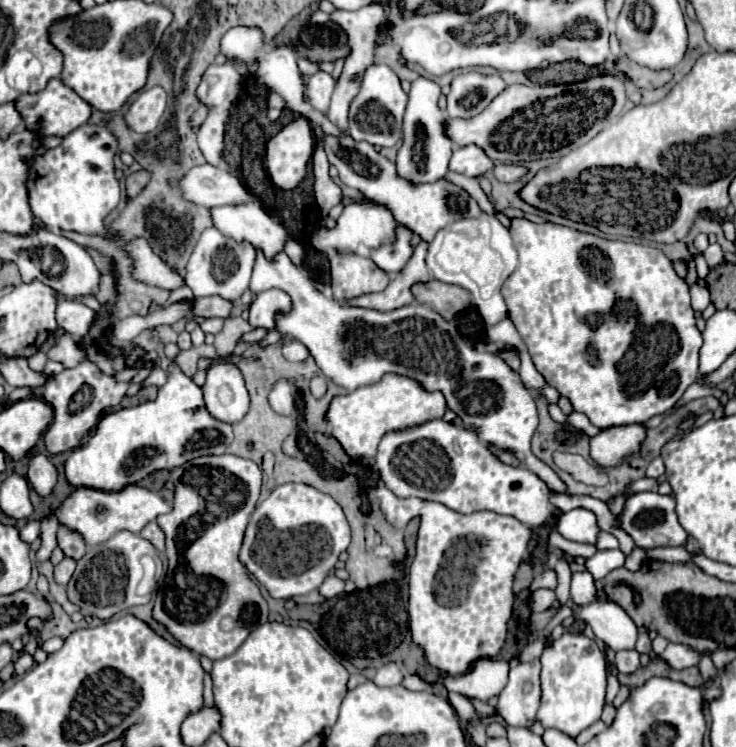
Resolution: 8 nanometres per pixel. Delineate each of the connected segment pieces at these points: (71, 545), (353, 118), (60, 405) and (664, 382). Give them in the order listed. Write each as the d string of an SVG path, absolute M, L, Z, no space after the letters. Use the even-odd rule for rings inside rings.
M58 526L58 546L66 556L74 560L80 560L86 554L84 538L80 538L80 534L76 534L74 530L68 530L66 526Z
M372 64L360 80L360 92L350 102L350 136L372 146L394 146L402 138L402 116L408 94L402 90L398 76L384 64Z
M80 362L76 368L62 370L56 376L50 376L44 386L44 402L54 410L54 418L46 432L42 434L44 444L50 454L60 454L80 446L84 434L88 434L100 420L104 412L116 408L128 390L128 382L116 382L114 378L102 374L94 362Z
M510 218L510 234L518 252L518 268L506 278L502 286L502 296L508 306L508 316L514 322L516 330L520 332L524 344L528 346L528 352L538 368L538 372L544 376L546 384L556 388L560 396L568 398L576 412L582 412L590 418L590 422L598 428L610 428L610 426L628 426L628 424L642 424L650 420L652 416L664 414L682 398L684 390L696 380L698 376L698 348L702 346L702 334L696 328L694 310L690 306L690 292L682 278L676 276L672 262L664 256L662 250L650 248L644 244L634 242L622 242L622 240L606 240L594 234L586 234L580 230L572 230L568 226L560 226L554 222L530 222L526 218Z

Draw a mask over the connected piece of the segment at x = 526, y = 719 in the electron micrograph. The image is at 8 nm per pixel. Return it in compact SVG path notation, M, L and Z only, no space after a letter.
M540 660L510 668L510 680L498 696L498 712L508 726L530 728L540 708Z

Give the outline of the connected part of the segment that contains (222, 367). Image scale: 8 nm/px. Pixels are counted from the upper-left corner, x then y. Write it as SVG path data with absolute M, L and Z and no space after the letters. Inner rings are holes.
M218 362L208 368L202 394L206 410L216 420L228 424L240 422L250 406L244 376L240 374L240 368L230 362Z

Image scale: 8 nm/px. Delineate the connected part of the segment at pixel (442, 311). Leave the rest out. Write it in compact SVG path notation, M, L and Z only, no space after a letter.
M430 280L428 284L416 284L412 294L418 304L436 310L444 320L452 322L458 312L470 306L470 294L464 288Z

